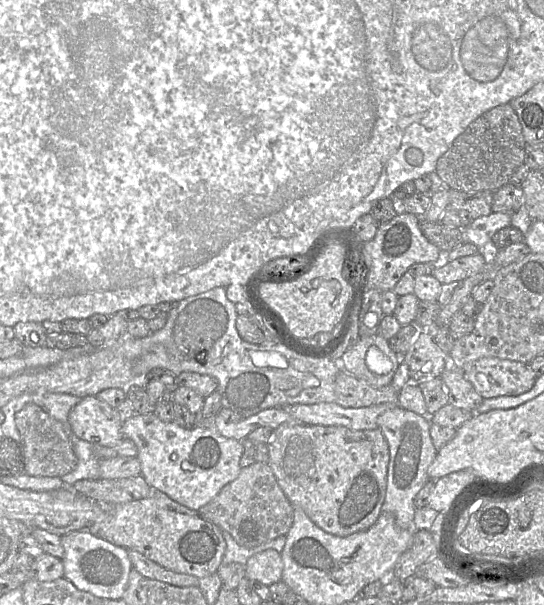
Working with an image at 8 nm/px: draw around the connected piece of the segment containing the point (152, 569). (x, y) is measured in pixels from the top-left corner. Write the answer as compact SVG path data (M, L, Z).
M128 550L128 556L133 569L144 577L177 587L199 586L197 577L168 570L137 551Z

